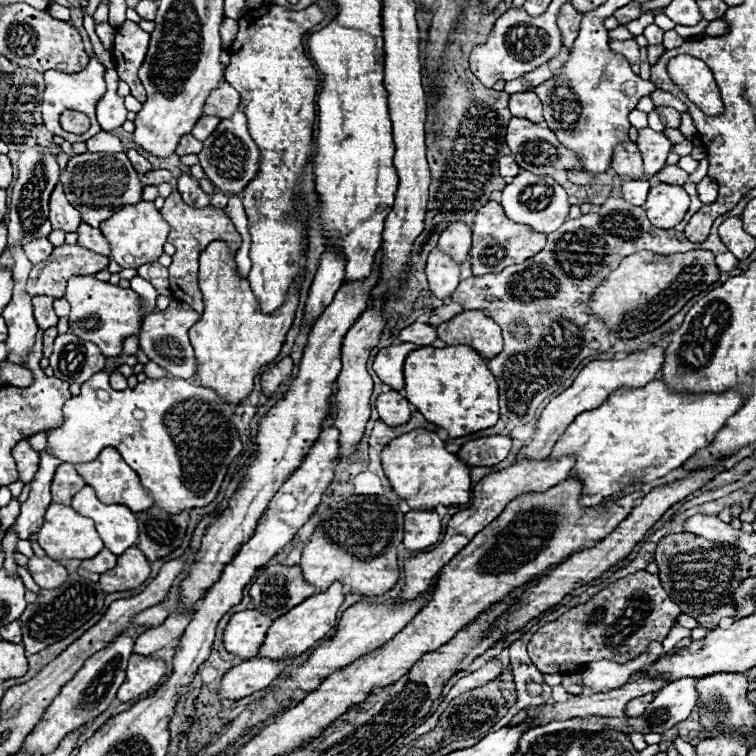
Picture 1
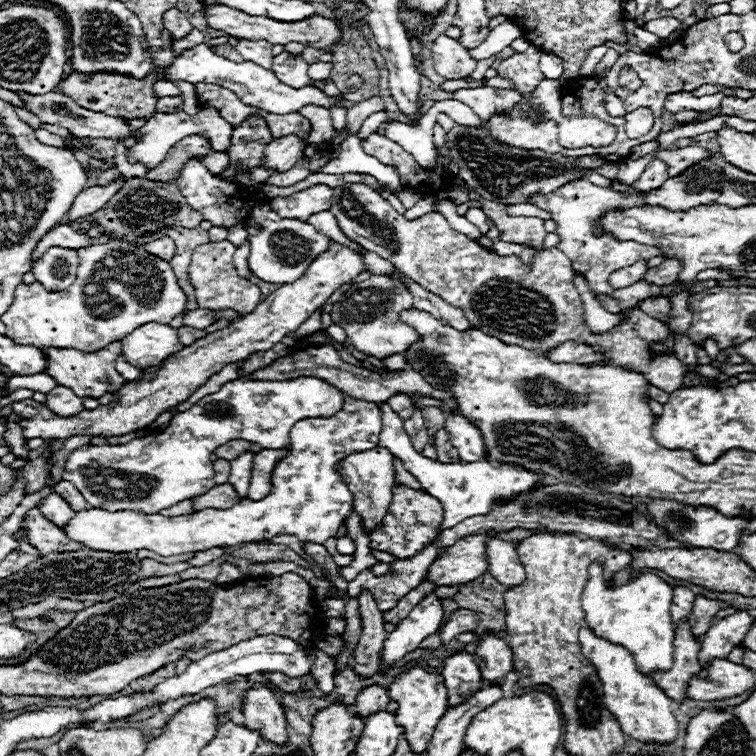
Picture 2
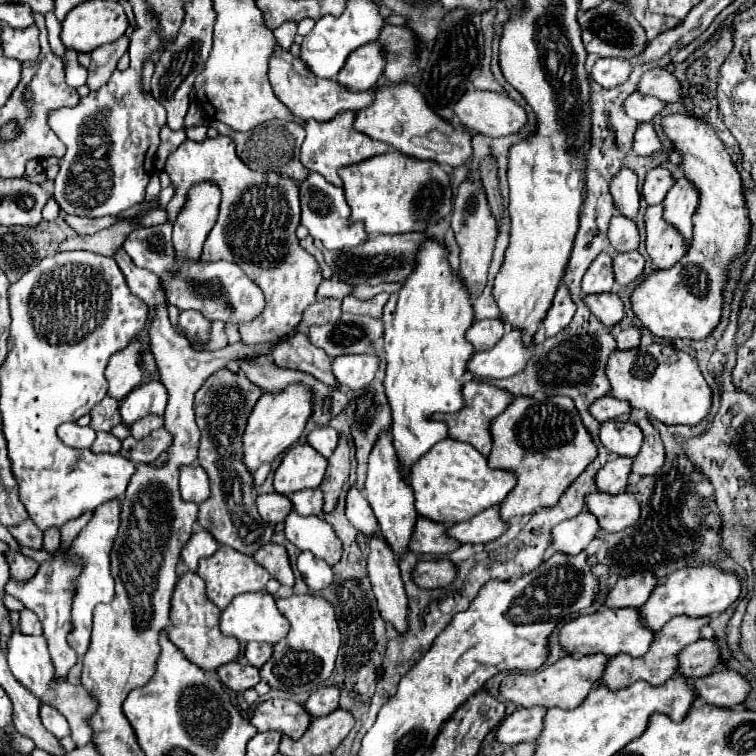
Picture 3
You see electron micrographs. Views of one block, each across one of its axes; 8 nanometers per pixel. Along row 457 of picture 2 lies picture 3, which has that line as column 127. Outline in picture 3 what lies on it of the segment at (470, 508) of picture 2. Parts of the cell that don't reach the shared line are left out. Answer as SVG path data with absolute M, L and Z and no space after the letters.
M160 380L140 384L132 388L132 392L122 400L122 408L120 408L122 422L130 426L132 422L144 418L146 414L164 414L166 402L168 402L168 394Z

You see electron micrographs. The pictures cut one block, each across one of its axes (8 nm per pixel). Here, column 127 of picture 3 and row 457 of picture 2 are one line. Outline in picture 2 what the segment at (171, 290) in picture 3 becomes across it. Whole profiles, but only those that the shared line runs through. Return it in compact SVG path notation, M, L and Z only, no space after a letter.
M246 452L242 456L238 456L232 464L232 470L230 470L230 478L228 478L228 484L234 486L236 494L246 498L248 494L248 486L250 486L250 474L252 474L252 458L254 458L256 452Z

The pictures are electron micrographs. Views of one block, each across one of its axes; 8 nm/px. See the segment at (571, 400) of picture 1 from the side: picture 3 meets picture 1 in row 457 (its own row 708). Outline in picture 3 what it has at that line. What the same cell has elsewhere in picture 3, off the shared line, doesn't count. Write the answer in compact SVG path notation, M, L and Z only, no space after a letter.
M532 706L518 708L510 716L506 716L496 732L498 740L506 746L514 746L520 742L536 742L536 738L544 730L544 716L548 708Z

